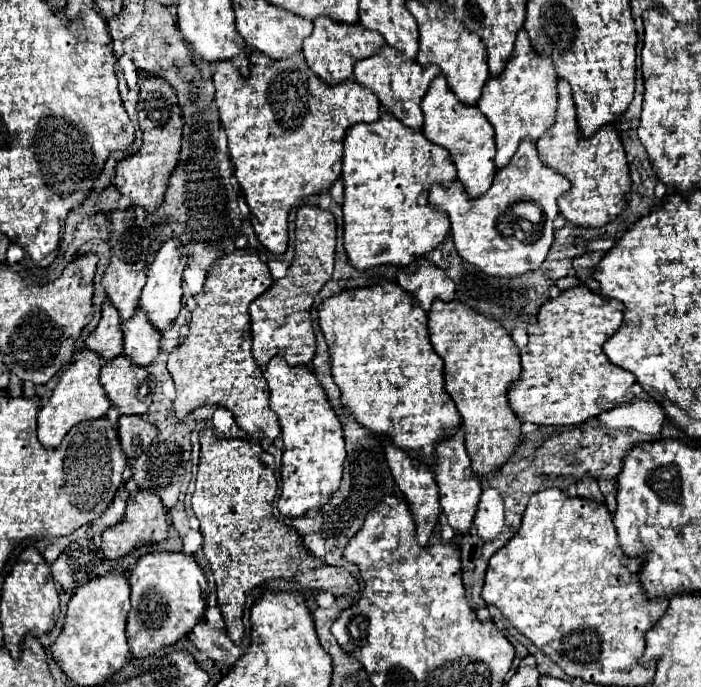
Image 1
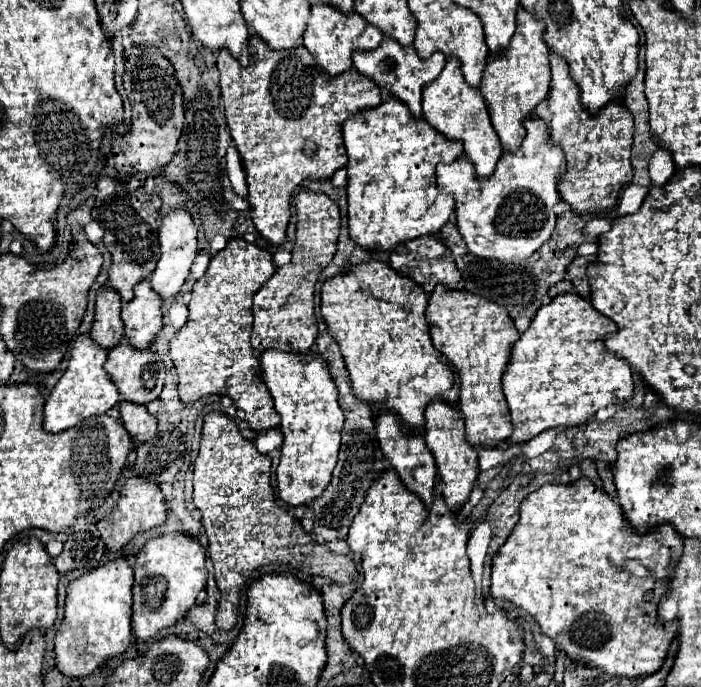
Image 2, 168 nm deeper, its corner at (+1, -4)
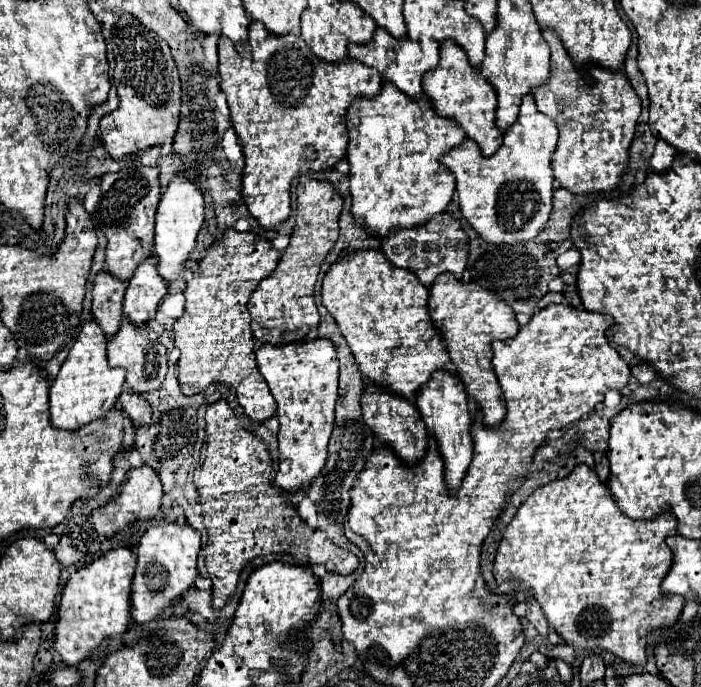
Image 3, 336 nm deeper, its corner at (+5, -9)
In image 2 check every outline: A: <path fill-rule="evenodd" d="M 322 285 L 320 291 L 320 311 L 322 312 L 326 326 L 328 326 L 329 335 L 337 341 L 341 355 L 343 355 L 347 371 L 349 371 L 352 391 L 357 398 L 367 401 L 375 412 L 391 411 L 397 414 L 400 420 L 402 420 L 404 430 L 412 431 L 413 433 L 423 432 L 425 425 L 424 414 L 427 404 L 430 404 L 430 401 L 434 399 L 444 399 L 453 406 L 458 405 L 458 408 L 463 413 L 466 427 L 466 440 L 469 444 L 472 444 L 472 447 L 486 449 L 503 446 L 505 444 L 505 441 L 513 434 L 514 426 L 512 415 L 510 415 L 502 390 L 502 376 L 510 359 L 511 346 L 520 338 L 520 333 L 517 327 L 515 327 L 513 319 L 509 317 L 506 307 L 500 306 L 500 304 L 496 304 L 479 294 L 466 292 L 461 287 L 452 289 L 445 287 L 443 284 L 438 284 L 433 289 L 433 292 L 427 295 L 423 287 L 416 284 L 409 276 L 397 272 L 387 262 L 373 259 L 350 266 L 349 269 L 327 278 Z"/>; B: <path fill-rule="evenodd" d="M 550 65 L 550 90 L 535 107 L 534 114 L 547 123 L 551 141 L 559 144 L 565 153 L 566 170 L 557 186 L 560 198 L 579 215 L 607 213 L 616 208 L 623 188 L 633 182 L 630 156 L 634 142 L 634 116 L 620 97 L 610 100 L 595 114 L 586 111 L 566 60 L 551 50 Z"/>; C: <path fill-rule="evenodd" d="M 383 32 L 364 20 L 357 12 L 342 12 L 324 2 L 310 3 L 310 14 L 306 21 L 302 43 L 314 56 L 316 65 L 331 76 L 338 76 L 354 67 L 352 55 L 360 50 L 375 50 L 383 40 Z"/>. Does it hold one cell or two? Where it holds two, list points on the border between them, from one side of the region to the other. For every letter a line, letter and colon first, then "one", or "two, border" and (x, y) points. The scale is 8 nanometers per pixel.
A: two, border (428, 295), (424, 315), (430, 339), (446, 357), (457, 376), (458, 404)
B: one
C: one

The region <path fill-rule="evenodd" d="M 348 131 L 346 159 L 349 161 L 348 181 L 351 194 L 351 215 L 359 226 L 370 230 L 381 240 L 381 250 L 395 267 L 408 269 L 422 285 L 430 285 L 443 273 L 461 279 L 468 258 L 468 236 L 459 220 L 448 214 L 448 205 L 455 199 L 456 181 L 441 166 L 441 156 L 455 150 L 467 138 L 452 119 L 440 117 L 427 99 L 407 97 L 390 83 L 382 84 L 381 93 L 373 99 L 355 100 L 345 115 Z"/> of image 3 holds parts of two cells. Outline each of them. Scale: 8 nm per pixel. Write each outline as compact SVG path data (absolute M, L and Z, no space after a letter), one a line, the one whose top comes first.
M383 83L377 97L355 100L349 105L345 125L348 131L346 159L351 168L348 174L352 203L350 212L357 225L364 226L374 236L385 238L391 229L419 227L432 217L448 212L449 203L455 199L456 181L441 166L440 159L459 147L467 135L457 122L435 113L427 96L412 99L392 84Z
M443 212L419 227L391 229L387 237L381 240L381 250L393 266L412 271L422 285L430 288L443 273L461 279L469 251L467 232L461 227L455 216Z

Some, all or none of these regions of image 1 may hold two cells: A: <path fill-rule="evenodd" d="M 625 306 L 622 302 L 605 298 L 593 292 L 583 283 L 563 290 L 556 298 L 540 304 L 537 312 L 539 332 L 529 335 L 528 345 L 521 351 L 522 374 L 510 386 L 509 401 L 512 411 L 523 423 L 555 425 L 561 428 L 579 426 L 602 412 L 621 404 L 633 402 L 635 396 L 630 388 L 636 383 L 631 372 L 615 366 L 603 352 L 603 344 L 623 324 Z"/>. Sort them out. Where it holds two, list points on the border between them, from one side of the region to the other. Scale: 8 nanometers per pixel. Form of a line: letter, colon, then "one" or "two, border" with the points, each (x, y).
A: one

